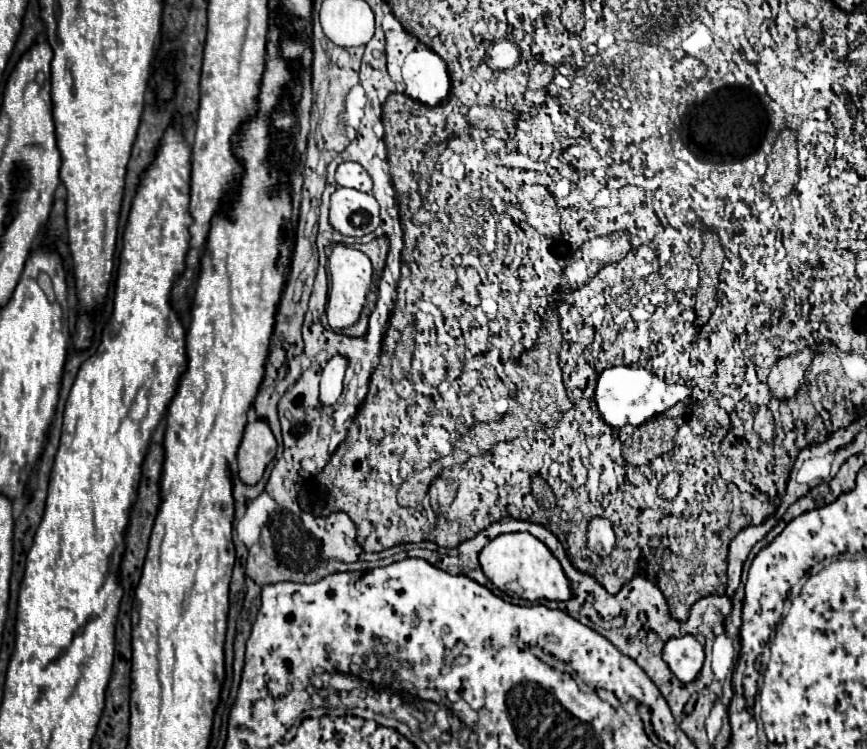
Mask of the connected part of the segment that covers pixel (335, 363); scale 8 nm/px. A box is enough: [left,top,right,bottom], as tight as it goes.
[319,356,347,406]

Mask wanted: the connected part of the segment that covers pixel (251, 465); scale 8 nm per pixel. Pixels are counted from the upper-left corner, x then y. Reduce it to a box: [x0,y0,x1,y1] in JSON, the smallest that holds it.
[237,420,277,484]

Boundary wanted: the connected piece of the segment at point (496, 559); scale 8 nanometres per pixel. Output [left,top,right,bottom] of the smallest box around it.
[479,532,571,600]

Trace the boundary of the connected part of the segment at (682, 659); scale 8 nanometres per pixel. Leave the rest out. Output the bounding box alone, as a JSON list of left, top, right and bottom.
[663,634,703,682]

